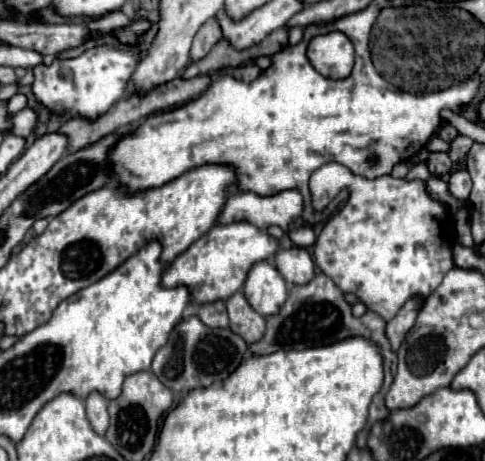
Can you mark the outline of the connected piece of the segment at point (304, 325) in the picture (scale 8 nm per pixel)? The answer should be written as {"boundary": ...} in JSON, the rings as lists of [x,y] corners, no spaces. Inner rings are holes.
{"boundary":[[[318,273],[310,283],[292,287],[288,301],[282,305],[282,311],[266,319],[266,335],[258,343],[252,343],[250,351],[254,355],[268,355],[268,353],[274,353],[274,351],[280,351],[280,349],[290,351],[290,349],[330,345],[330,343],[336,343],[336,341],[342,341],[342,339],[354,337],[354,335],[372,339],[374,343],[378,343],[382,347],[384,369],[386,369],[384,387],[380,389],[380,393],[374,397],[374,401],[370,405],[370,415],[374,415],[374,423],[376,423],[376,421],[386,419],[390,415],[390,411],[384,405],[384,397],[386,397],[390,383],[392,383],[394,361],[398,359],[396,353],[390,347],[390,341],[386,337],[384,327],[386,327],[386,321],[382,317],[378,317],[378,313],[374,313],[374,311],[368,311],[362,317],[354,317],[352,307],[344,299],[342,289],[338,289],[338,285],[334,285],[334,281],[330,281],[330,277],[326,277],[324,273]]]}

